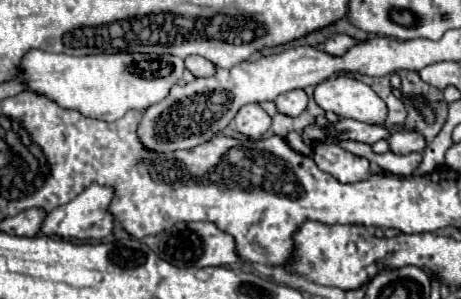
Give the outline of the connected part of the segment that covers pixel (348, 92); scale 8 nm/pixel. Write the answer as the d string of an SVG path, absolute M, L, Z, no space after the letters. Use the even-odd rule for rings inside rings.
M339 75L315 87L315 101L323 111L333 111L343 119L383 125L387 119L385 101L365 83Z

